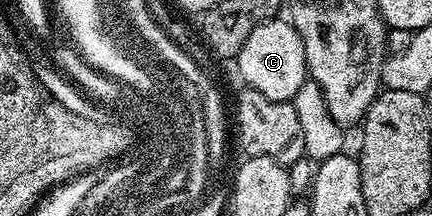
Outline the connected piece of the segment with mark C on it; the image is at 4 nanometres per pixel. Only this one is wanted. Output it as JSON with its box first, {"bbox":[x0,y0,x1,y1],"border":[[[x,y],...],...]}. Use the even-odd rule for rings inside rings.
{"bbox":[238,17,308,103],"border":[[[275,17],[256,25],[248,41],[244,41],[244,49],[240,49],[238,63],[243,84],[256,89],[256,93],[264,93],[268,101],[289,103],[296,97],[300,85],[308,82],[304,41],[300,41],[300,33],[296,33],[286,17]]]}

